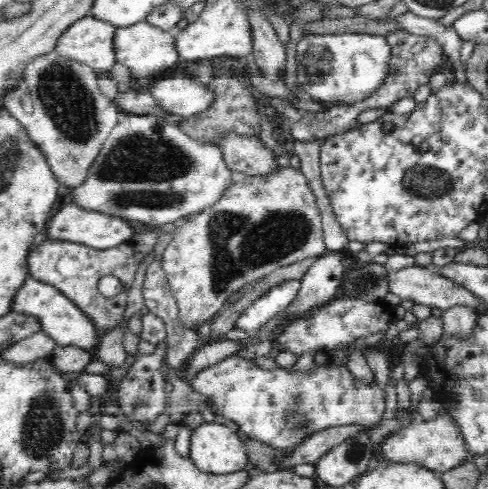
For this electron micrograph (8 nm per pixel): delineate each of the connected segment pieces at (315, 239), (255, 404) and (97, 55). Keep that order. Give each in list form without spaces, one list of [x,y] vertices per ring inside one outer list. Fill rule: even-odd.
[[[281,167],[276,169],[273,173],[267,175],[250,175],[239,177],[230,188],[228,188],[226,194],[222,198],[214,203],[212,208],[208,208],[206,212],[202,212],[196,215],[192,220],[182,222],[177,229],[173,232],[173,239],[164,254],[162,254],[162,270],[166,275],[166,280],[172,289],[172,294],[178,303],[178,310],[180,316],[178,316],[178,321],[184,329],[194,329],[204,323],[209,323],[216,318],[218,310],[224,306],[224,302],[236,294],[240,288],[244,288],[246,284],[254,284],[265,276],[268,276],[274,270],[278,268],[283,268],[290,264],[300,263],[302,260],[311,259],[312,256],[321,257],[325,255],[328,251],[326,249],[326,244],[324,243],[323,237],[323,225],[322,225],[322,214],[320,208],[318,207],[316,196],[314,192],[309,188],[308,180],[306,176],[302,174],[301,169],[294,169],[293,167]]]
[[[236,354],[203,368],[190,383],[204,395],[217,419],[240,428],[252,439],[290,452],[309,434],[342,424],[377,426],[382,420],[384,392],[376,384],[366,386],[344,367],[318,366],[314,372],[292,376],[284,368],[260,370],[250,359]]]
[[[86,15],[60,35],[53,51],[68,60],[87,64],[100,75],[111,70],[116,63],[116,27],[108,24],[106,20]]]

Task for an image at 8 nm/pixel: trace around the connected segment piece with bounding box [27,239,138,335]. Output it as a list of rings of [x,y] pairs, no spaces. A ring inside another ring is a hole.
[[[45,240],[39,246],[33,248],[28,256],[28,270],[29,276],[36,280],[43,281],[44,284],[51,284],[64,293],[70,300],[75,301],[83,312],[88,314],[88,318],[96,324],[96,329],[101,335],[104,335],[113,329],[117,328],[119,321],[123,318],[124,310],[126,310],[126,296],[128,291],[132,288],[132,282],[136,278],[137,265],[134,258],[135,248],[127,242],[110,249],[92,249],[84,244],[76,243],[70,240]],[[102,276],[116,276],[119,278],[123,290],[119,294],[112,297],[104,297],[98,291],[98,282]]]

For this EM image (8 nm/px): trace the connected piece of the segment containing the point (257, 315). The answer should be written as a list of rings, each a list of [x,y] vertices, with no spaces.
[[[288,280],[269,288],[242,312],[236,328],[256,332],[294,302],[300,286],[300,280]]]

